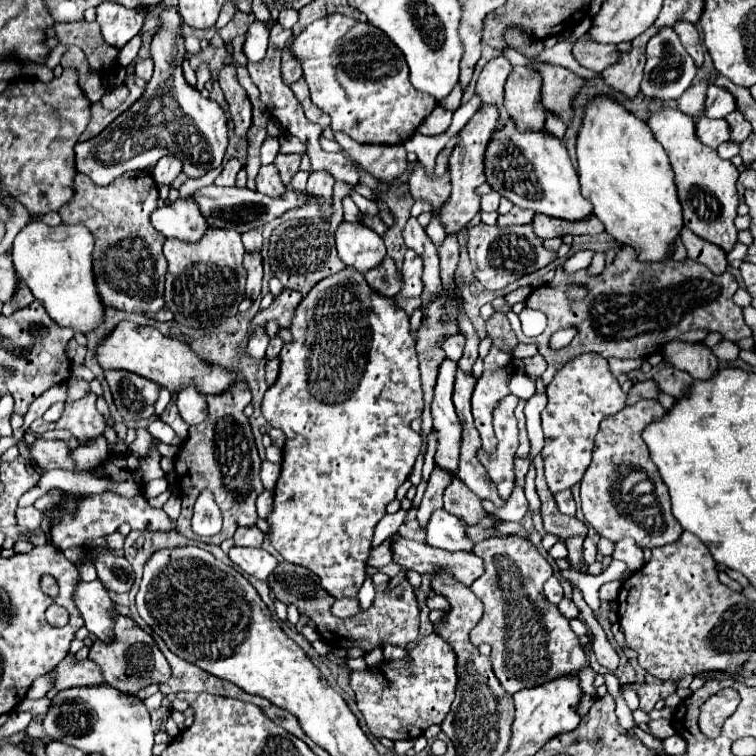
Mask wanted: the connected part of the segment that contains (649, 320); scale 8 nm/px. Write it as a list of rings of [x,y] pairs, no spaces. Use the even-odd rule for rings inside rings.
[[[623,245],[615,257],[615,261],[605,267],[603,275],[589,277],[585,271],[577,271],[575,275],[565,275],[561,267],[547,287],[537,287],[531,291],[525,307],[539,309],[547,315],[547,329],[533,339],[527,339],[519,327],[519,317],[511,311],[509,321],[521,343],[535,343],[539,355],[547,361],[547,369],[541,375],[545,383],[549,383],[555,373],[571,359],[583,353],[599,353],[605,359],[639,359],[657,353],[665,343],[675,339],[677,335],[691,329],[705,329],[709,333],[719,333],[727,341],[737,341],[743,337],[751,337],[751,329],[745,325],[743,309],[735,305],[733,295],[737,291],[737,281],[727,271],[725,275],[713,275],[705,265],[687,259],[685,263],[677,263],[675,259],[667,259],[663,263],[653,263],[653,275],[645,263],[637,259],[631,247]],[[569,285],[585,285],[587,295],[581,301],[567,303],[567,287]],[[563,327],[575,327],[577,335],[571,345],[561,351],[553,351],[547,347],[549,337]]]

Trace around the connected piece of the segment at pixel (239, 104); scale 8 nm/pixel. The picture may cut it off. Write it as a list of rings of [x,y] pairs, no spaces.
[[[225,65],[219,73],[219,85],[225,93],[225,99],[229,103],[229,111],[235,123],[235,133],[239,137],[247,135],[247,129],[251,127],[251,103],[247,99],[245,89],[237,81],[237,73],[233,65]]]

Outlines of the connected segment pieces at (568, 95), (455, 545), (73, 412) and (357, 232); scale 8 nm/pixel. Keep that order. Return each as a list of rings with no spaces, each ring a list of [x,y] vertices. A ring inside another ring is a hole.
[[[539,63],[535,67],[543,77],[541,101],[545,111],[557,115],[569,127],[573,121],[573,97],[585,87],[585,79],[549,63]]]
[[[439,509],[431,515],[427,525],[427,543],[445,551],[467,551],[473,553],[473,543],[467,537],[467,527],[445,509]]]
[[[89,393],[85,399],[66,401],[62,416],[54,424],[54,430],[67,430],[79,441],[89,441],[103,435],[105,421],[103,415],[95,409],[95,401],[95,393]]]
[[[343,221],[335,233],[335,241],[341,261],[361,273],[379,267],[387,255],[383,239],[361,223]]]

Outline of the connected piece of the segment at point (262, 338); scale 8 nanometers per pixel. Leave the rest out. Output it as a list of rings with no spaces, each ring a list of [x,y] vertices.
[[[257,327],[255,335],[253,335],[253,339],[251,339],[251,349],[249,349],[251,357],[255,357],[255,359],[265,357],[267,343],[269,343],[269,335],[265,333],[265,327]]]

